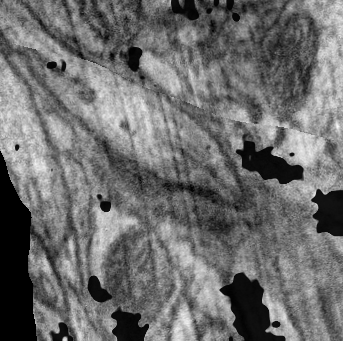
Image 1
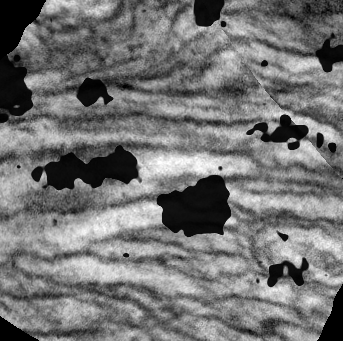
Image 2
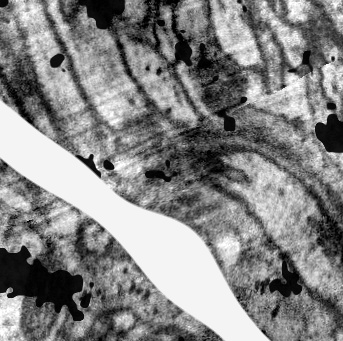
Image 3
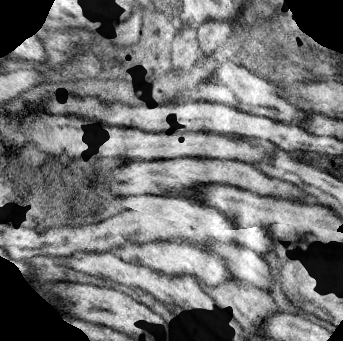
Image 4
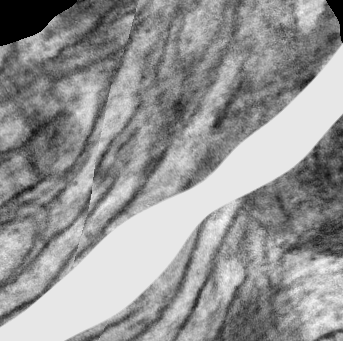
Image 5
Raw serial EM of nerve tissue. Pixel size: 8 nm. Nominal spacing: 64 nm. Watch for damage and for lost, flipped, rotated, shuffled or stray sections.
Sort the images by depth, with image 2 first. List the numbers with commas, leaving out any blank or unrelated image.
2, 4, 5, 3, 1

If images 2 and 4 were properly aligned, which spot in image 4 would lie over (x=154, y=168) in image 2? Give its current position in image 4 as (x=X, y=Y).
(x=129, y=173)

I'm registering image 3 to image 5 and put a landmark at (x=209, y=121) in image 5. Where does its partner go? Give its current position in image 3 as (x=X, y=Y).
(x=189, y=188)

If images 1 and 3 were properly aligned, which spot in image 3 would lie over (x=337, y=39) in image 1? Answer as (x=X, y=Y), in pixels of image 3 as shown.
(x=4, y=312)

